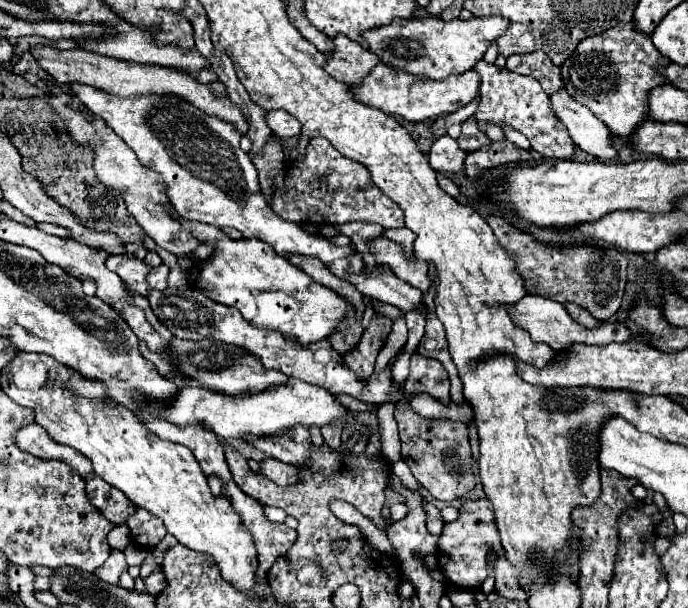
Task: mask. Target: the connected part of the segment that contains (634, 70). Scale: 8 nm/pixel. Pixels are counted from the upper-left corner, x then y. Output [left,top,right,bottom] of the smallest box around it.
[560,22,670,138]

